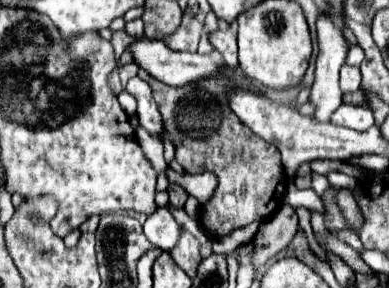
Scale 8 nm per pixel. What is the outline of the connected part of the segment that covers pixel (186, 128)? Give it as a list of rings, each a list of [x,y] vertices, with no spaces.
[[[228,66],[214,76],[206,76],[186,86],[166,86],[146,72],[138,72],[152,88],[170,142],[176,146],[176,160],[186,172],[214,172],[218,176],[216,194],[200,210],[200,222],[210,236],[226,236],[254,220],[266,220],[282,204],[282,162],[278,148],[254,136],[230,108],[230,92],[246,88],[262,94],[250,78],[236,74]]]

